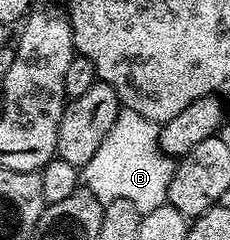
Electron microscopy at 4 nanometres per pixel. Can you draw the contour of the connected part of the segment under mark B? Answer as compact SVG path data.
M122 109L94 152L94 157L82 169L82 183L98 197L102 204L110 201L130 201L134 209L142 213L165 206L168 201L168 186L174 170L173 156L160 150L161 124L150 121L138 113Z

